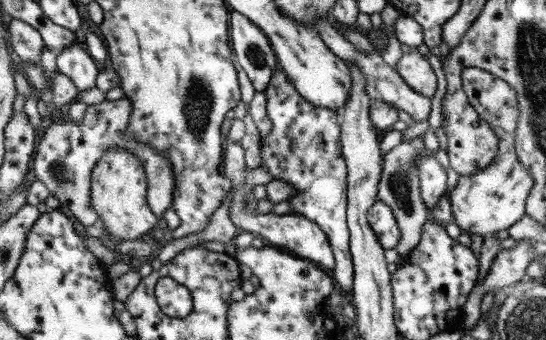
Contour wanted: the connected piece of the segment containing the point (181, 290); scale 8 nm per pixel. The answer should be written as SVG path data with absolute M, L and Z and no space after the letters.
M161 278L156 293L161 310L170 317L186 318L193 311L193 297L189 288L173 278Z

